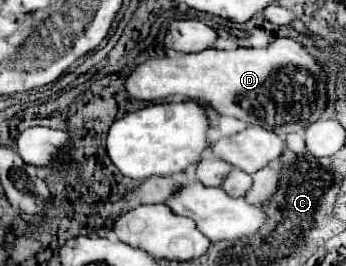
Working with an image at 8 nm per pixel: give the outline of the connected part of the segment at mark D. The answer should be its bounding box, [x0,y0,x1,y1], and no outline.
[123,38,327,136]

